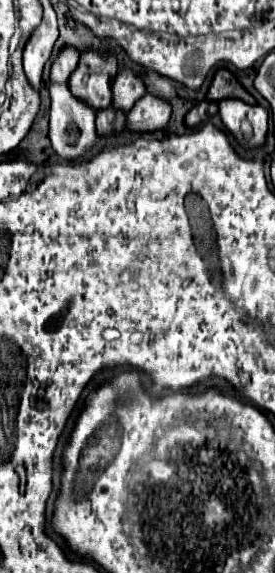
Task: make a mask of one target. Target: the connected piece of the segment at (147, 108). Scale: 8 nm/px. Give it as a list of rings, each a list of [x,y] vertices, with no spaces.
[[[147,93],[127,113],[127,129],[131,133],[153,133],[163,129],[169,117],[171,117],[169,103]]]

